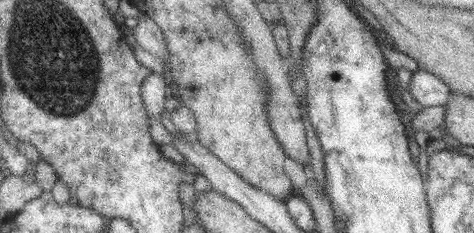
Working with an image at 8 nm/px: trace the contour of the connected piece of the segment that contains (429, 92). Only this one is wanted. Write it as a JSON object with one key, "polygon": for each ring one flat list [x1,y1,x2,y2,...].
{"polygon":[[418,70,413,73,409,83,409,93,423,108,445,106,449,103,449,95,453,93,441,78,427,71]]}

